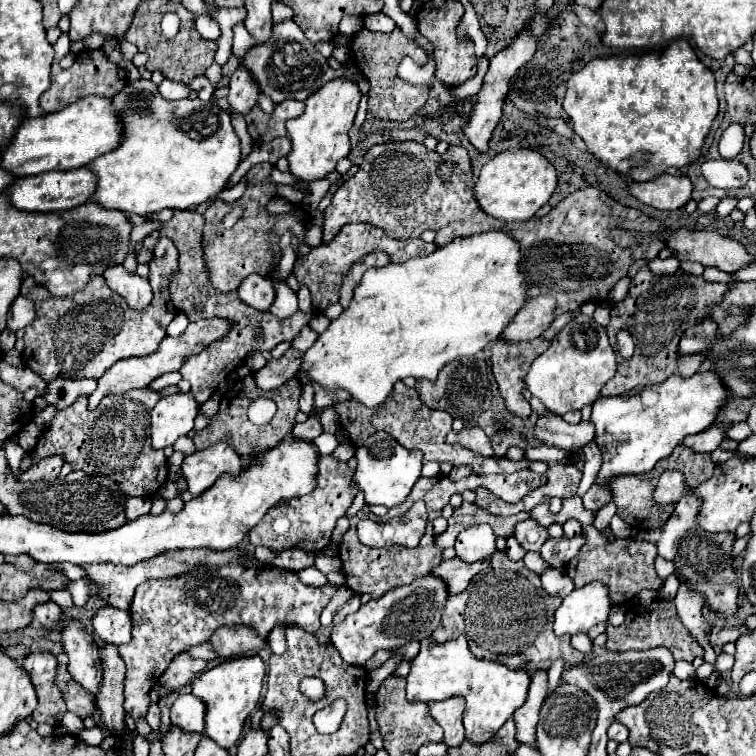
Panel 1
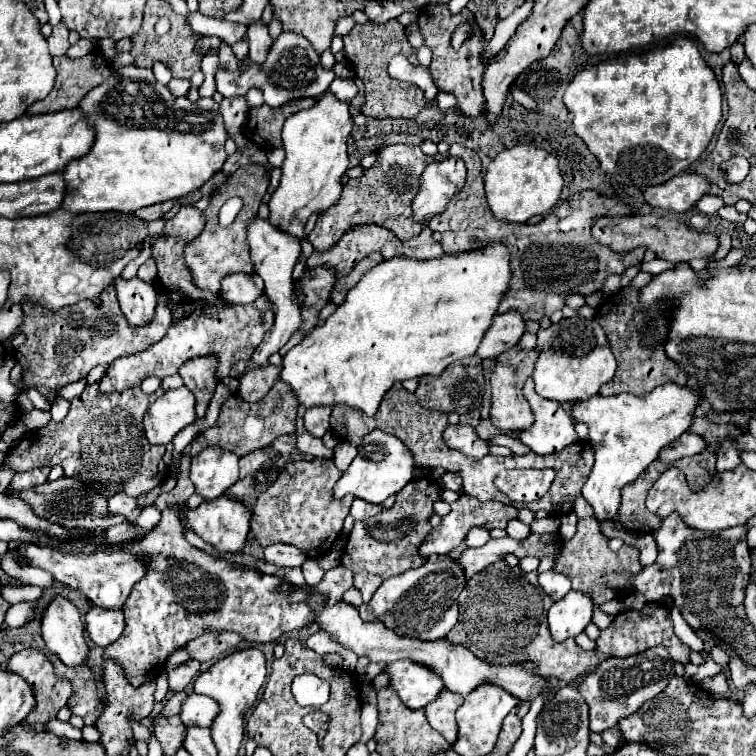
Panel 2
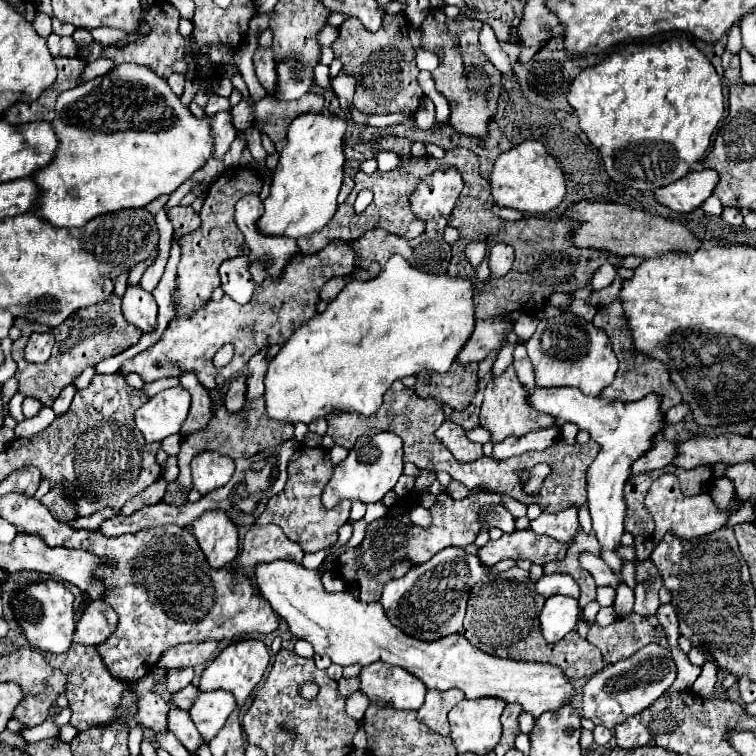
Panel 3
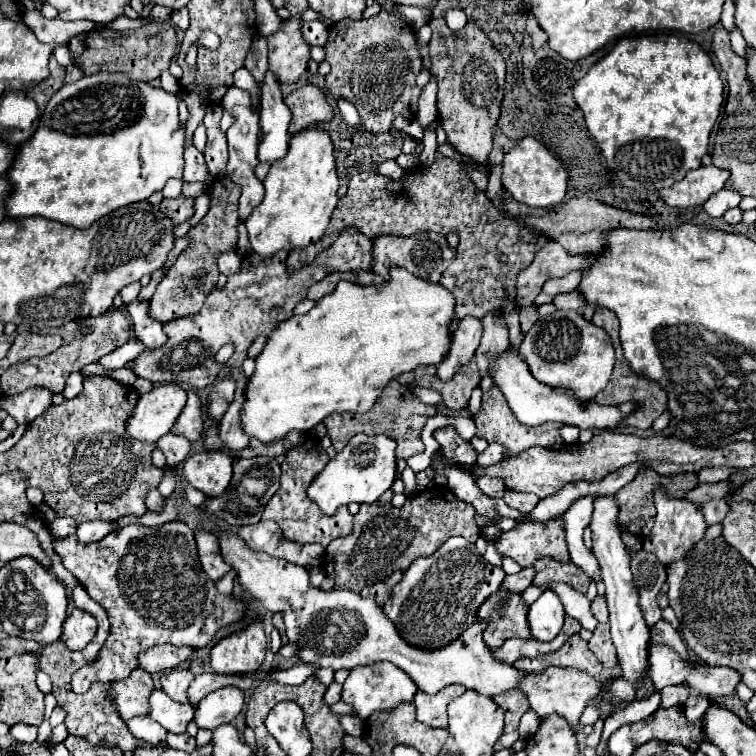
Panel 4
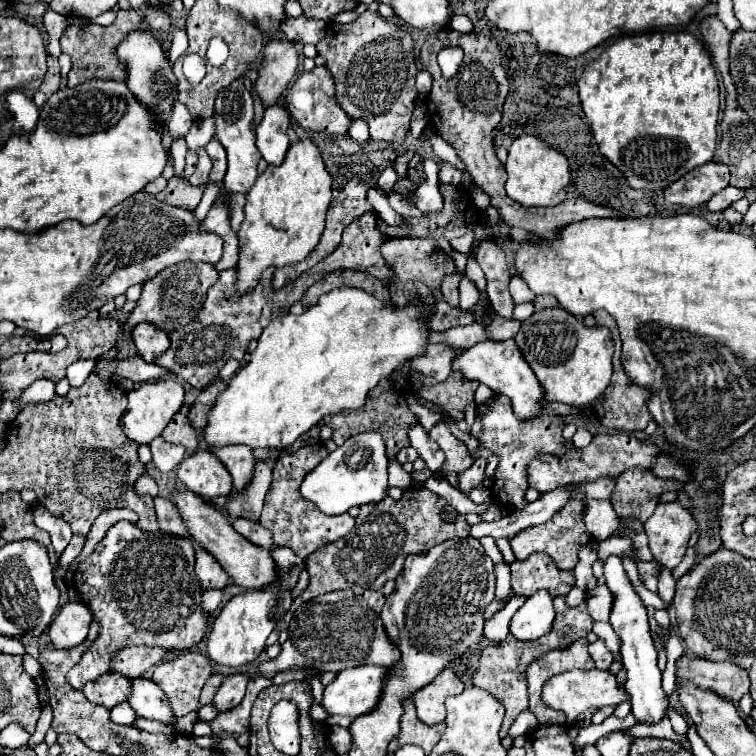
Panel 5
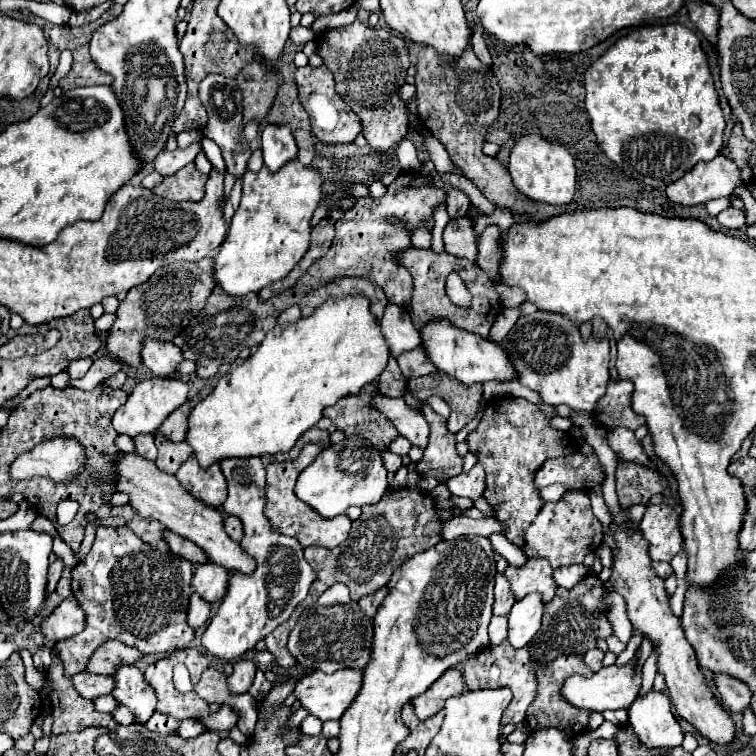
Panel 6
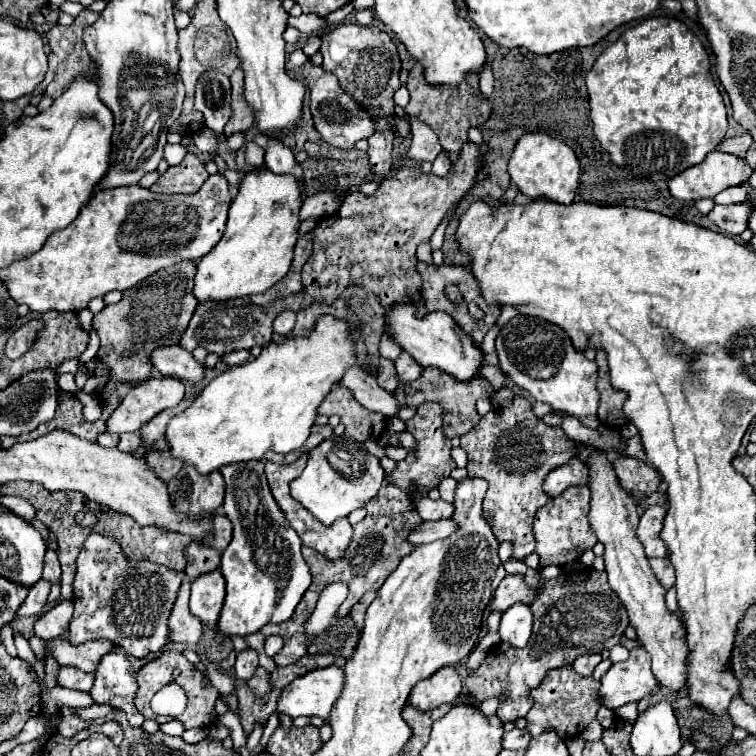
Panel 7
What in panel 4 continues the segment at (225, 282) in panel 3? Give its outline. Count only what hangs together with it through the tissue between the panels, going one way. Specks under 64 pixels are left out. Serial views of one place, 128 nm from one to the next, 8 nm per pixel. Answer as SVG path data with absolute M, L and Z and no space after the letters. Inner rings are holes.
M222 252L220 256L218 256L218 270L222 272L222 274L234 274L234 272L238 272L238 268L240 268L240 256L238 254L234 254L234 252Z

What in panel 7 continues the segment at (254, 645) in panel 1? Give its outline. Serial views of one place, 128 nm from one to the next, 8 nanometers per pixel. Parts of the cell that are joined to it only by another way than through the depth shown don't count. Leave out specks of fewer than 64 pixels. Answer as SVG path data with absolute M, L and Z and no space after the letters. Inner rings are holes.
M48 640L46 642L46 658L52 656L60 666L74 666L84 672L96 670L96 660L100 660L102 654L112 652L114 644L110 640L88 640L84 644L70 644L68 640Z

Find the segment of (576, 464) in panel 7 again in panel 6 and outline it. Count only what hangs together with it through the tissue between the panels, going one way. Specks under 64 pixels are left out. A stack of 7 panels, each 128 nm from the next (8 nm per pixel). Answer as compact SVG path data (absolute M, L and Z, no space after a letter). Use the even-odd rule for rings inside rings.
M580 452L564 456L564 458L554 458L542 464L540 472L536 472L534 484L538 488L546 488L550 484L564 484L572 490L590 490L596 484L602 484L604 474L602 468L596 460L596 456L586 458Z

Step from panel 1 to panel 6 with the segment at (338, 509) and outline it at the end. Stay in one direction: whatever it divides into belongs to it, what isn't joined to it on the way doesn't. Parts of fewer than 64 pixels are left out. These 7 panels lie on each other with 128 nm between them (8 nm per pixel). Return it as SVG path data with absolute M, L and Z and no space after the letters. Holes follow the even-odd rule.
M306 444L296 460L270 462L268 468L266 468L266 516L270 518L270 522L274 524L274 528L278 532L296 538L302 544L302 548L308 548L308 546L336 548L338 544L342 544L348 538L348 532L350 532L350 518L346 514L326 520L320 514L316 514L308 504L298 500L296 494L294 494L296 478L320 454L320 450L322 448L316 446L316 444Z

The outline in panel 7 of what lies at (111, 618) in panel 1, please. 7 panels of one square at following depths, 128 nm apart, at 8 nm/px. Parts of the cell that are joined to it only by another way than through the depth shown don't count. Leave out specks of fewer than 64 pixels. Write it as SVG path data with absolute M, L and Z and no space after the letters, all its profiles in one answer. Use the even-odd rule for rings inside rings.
M62 600L52 610L42 614L34 622L34 634L38 638L42 638L42 640L60 638L68 630L68 620L70 618L72 618L72 602L70 600Z

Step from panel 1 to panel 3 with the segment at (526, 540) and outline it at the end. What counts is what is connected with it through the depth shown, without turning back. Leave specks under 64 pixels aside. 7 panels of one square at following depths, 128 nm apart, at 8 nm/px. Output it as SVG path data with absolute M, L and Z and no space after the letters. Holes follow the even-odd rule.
M500 504L484 506L480 510L479 520L482 529L474 541L478 547L484 546L489 541L489 530L491 528L500 528L503 532L512 532L514 530L514 517Z

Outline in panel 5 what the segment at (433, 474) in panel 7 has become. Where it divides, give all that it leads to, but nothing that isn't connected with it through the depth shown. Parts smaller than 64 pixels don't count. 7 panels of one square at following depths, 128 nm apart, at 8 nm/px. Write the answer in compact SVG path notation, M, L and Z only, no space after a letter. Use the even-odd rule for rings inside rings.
M438 422L428 434L432 440L436 440L436 444L446 454L446 460L442 466L444 472L456 472L458 474L458 472L464 472L466 468L472 466L474 460L470 458L466 444L462 440L458 440L454 434L450 434L450 430L444 426L444 422Z

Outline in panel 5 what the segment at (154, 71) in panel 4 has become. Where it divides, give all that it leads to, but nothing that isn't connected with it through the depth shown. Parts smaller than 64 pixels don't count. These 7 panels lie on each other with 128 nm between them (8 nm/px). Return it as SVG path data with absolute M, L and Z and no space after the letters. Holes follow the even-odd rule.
M120 8L116 22L110 26L98 26L98 24L88 24L88 26L72 24L72 26L68 26L60 36L62 52L66 52L72 58L72 70L68 74L68 86L76 86L76 84L92 80L92 78L122 82L124 80L124 68L120 68L116 54L114 54L114 48L122 40L124 32L136 28L138 24L140 24L138 12L122 12L122 8Z

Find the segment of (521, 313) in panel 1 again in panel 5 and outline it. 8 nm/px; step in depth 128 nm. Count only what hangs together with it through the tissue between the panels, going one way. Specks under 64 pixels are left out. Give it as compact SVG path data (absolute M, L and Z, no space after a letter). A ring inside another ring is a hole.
M464 277L460 281L459 297L459 306L462 310L468 310L478 302L480 293L476 287L476 284L474 284L474 282L469 278ZM432 344L426 348L424 354L408 360L408 366L416 374L430 376L434 380L446 380L450 376L452 356L456 356L456 352L460 352L460 350L454 350L444 344Z

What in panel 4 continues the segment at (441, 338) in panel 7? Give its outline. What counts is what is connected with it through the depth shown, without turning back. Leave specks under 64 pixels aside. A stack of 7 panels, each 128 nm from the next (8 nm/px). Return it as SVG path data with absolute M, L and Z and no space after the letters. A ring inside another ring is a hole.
M510 346L494 362L490 362L488 374L492 376L496 388L502 390L514 416L526 426L538 426L544 422L562 422L562 424L574 424L578 428L588 428L588 430L604 430L604 428L618 426L618 422L628 412L632 412L632 406L634 406L634 404L622 404L618 408L618 406L600 406L594 400L580 402L572 396L572 392L564 392L564 388L548 388L532 376L528 364L522 360L520 352L514 346Z

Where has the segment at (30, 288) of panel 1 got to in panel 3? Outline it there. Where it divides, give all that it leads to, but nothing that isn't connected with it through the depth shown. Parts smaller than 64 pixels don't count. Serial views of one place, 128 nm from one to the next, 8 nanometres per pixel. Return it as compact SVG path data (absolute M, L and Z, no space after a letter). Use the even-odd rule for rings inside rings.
M112 294L110 300L104 304L96 304L90 308L80 308L64 324L58 326L58 336L52 348L52 356L44 364L28 364L22 358L16 358L18 370L16 370L16 380L18 380L18 392L24 396L38 398L44 406L52 406L52 402L58 398L60 390L74 382L86 366L94 366L100 360L124 352L128 346L136 344L138 338L142 336L140 328L132 326L126 322L122 308L120 308L120 298Z

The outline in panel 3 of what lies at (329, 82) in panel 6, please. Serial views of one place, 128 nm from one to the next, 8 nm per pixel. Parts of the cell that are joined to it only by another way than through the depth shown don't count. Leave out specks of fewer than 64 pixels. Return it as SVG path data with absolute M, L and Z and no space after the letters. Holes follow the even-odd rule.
M306 92L298 100L278 100L276 96L268 94L256 102L256 126L268 138L278 144L284 142L290 122L298 114L306 112L322 112L324 110L324 96L316 92Z

